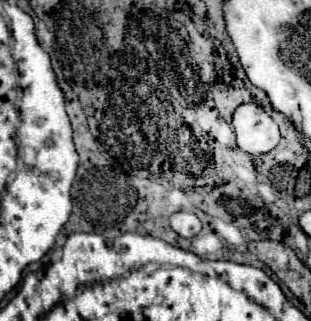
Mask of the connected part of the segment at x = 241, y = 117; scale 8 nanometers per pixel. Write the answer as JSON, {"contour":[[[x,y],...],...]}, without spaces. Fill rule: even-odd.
{"contour":[[[243,103],[233,113],[237,147],[249,155],[269,153],[279,143],[275,121],[255,103]]]}

